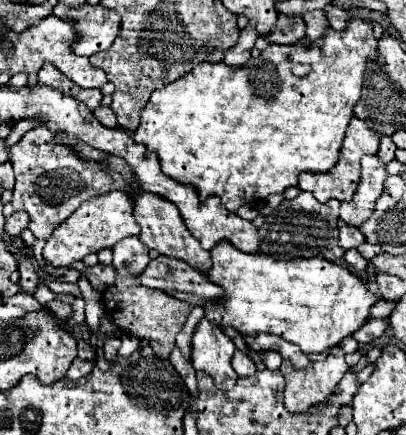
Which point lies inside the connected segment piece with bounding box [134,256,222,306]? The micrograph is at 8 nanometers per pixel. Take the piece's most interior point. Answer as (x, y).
(176, 278)

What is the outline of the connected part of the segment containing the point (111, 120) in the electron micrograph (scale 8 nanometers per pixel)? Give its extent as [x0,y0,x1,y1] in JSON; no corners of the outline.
[94,106,118,128]

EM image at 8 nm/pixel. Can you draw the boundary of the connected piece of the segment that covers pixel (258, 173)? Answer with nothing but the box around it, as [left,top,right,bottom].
[134,18,376,212]

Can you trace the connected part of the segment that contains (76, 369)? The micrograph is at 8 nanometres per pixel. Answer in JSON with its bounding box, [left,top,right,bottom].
[66,358,94,380]

